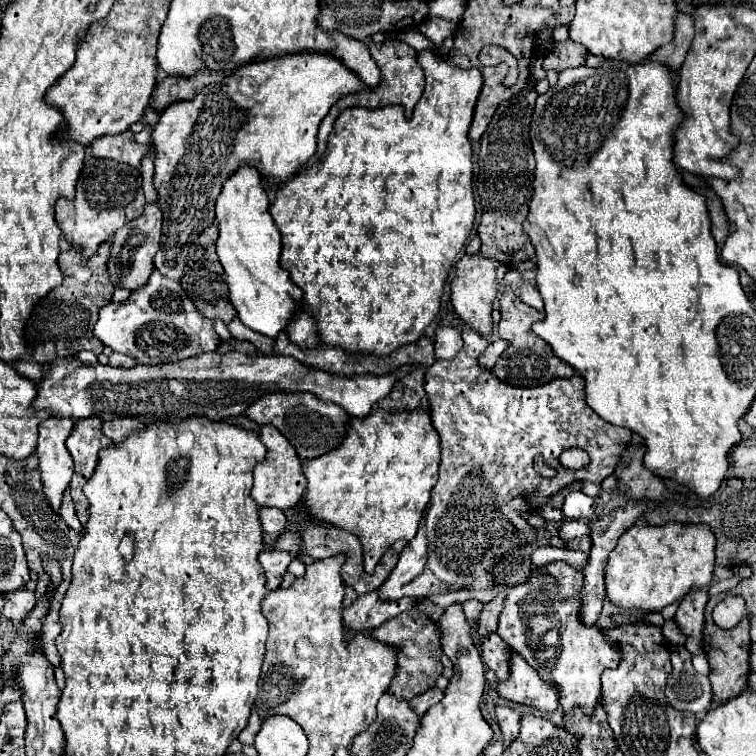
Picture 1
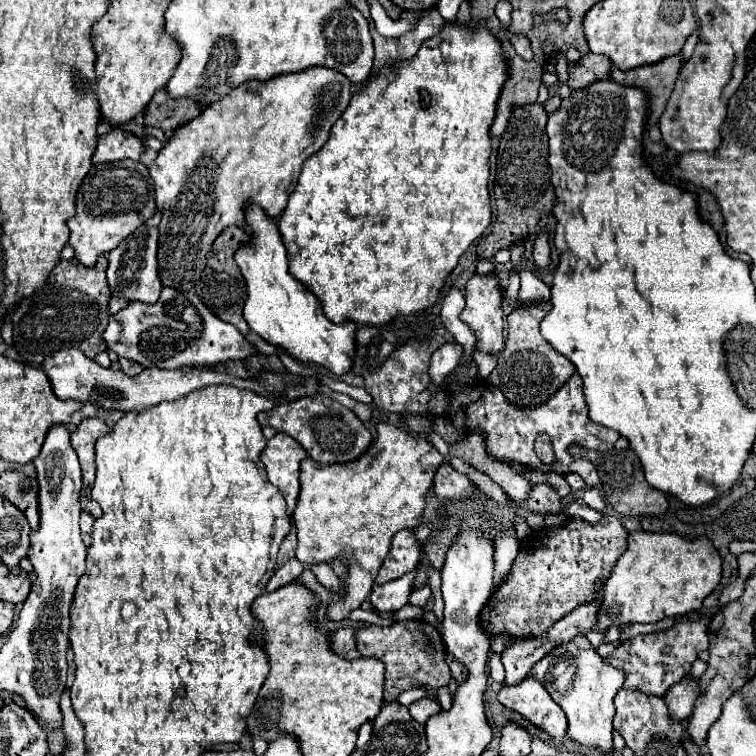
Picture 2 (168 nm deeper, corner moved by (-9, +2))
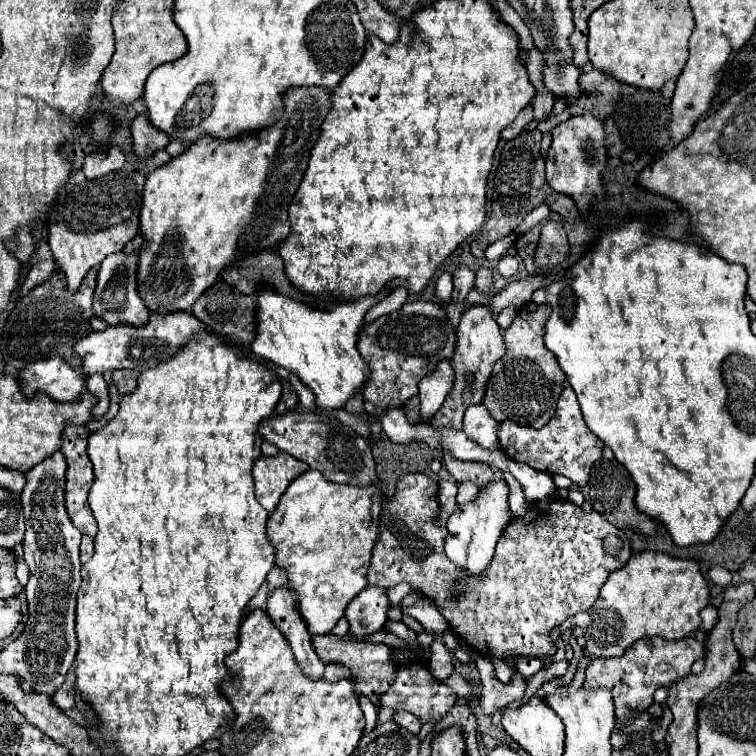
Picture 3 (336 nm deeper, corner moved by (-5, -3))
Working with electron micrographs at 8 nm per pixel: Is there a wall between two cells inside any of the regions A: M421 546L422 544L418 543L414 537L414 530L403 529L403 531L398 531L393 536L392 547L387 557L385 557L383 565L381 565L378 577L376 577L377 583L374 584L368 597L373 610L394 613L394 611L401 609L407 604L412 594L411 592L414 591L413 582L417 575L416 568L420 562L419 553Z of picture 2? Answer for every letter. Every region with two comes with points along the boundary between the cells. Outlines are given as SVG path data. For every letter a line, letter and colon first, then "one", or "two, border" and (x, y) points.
A: two, border (415, 570), (410, 570), (382, 584), (377, 583)

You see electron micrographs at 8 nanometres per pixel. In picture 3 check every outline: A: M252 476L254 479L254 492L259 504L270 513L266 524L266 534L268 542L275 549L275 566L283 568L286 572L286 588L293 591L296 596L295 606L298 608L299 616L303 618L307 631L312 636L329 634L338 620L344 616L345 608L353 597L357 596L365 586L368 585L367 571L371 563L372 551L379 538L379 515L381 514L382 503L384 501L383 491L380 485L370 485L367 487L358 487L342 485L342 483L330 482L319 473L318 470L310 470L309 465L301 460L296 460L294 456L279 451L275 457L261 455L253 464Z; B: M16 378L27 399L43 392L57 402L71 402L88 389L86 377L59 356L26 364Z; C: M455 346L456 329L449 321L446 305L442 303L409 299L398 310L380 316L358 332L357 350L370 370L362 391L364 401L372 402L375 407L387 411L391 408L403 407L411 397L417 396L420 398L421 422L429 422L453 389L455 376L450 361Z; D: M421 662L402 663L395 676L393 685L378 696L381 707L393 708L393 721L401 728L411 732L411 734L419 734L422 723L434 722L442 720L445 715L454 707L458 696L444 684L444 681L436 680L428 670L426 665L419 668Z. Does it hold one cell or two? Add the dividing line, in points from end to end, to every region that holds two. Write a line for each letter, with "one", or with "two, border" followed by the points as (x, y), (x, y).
A: two, border (309, 469), (301, 473), (284, 490), (271, 513)
B: one
C: two, border (450, 360), (442, 359), (417, 384), (417, 395)
D: two, border (395, 712), (397, 710), (408, 711), (422, 722)

